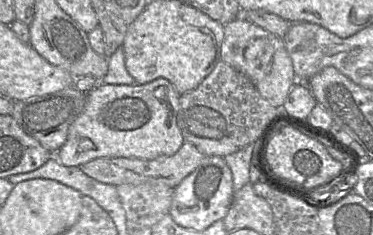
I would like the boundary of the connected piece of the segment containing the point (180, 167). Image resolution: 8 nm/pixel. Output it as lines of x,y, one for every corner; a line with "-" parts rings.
184,142
181,148
172,156
160,157
154,160
124,157
96,158
82,164
80,168
89,177
114,186
149,184
175,188
201,164
203,158
204,155
193,144

